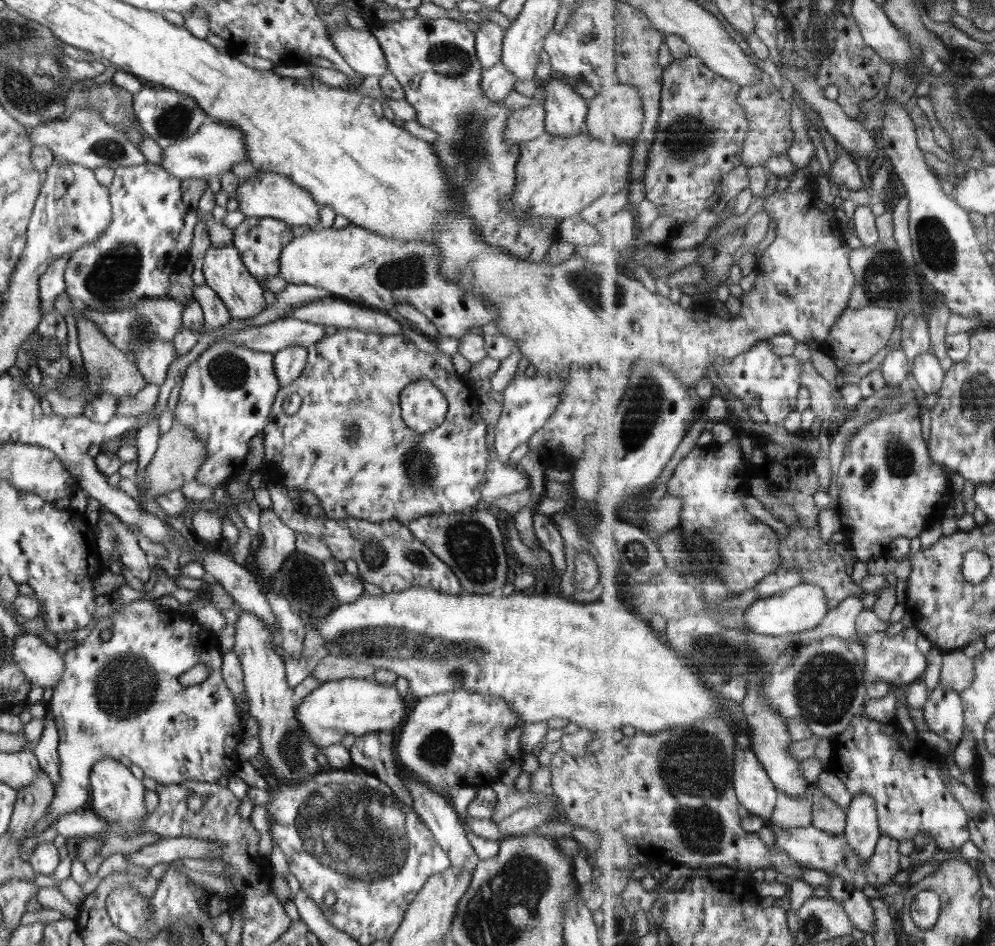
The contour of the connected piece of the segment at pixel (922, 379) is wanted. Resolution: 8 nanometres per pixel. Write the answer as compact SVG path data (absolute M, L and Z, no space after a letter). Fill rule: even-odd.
M935 352L920 353L920 356L916 358L913 374L927 393L938 393L946 384L946 368Z

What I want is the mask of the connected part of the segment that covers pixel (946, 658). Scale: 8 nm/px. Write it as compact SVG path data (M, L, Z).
M963 649L943 652L941 682L953 690L969 690L978 679L976 660Z

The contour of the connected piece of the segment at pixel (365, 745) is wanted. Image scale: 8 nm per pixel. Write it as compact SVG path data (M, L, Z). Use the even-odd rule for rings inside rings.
M379 731L357 736L349 750L352 764L370 770L371 777L385 782L399 801L413 805L413 798L397 776L399 763L395 756L396 736L394 732Z

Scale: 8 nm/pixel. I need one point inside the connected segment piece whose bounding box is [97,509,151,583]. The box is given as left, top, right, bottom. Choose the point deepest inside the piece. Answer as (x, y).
(114, 538)

